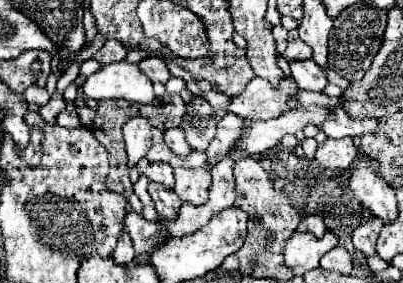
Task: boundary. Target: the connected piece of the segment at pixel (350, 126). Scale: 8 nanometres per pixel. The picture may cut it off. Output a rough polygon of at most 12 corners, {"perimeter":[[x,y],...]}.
{"perimeter":[[337,110],[325,120],[321,132],[329,138],[357,138],[377,132],[377,120],[351,120]]}

